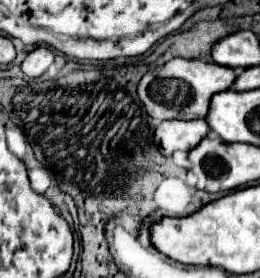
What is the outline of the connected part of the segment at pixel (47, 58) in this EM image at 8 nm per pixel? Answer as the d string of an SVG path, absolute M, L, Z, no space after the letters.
M36 47L34 51L30 51L26 55L26 59L20 65L20 69L22 69L22 73L26 77L36 79L36 77L44 75L52 63L54 63L54 53L48 47Z

